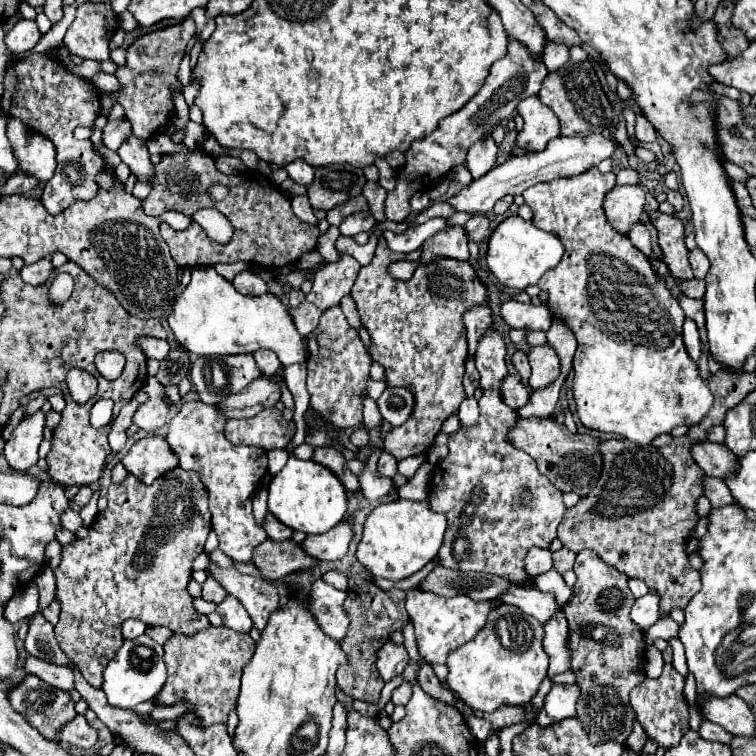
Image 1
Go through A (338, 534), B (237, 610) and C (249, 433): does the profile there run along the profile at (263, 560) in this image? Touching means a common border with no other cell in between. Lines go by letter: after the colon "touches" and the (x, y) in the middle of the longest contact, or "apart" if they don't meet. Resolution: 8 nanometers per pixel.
A: touches (309, 554)
B: apart
C: apart

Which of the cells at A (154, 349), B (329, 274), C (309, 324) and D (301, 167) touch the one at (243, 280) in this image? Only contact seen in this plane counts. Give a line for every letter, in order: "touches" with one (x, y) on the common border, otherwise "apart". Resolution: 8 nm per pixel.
A: apart
B: apart
C: apart
D: apart

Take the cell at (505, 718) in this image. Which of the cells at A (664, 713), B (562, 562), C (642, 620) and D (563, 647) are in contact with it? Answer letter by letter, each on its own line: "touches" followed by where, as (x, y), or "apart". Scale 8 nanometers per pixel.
A: apart
B: apart
C: apart
D: apart

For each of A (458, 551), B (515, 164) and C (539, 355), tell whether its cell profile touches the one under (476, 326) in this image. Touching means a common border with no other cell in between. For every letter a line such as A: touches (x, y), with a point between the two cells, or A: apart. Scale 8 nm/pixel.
A: touches (480, 339)
B: apart
C: apart

